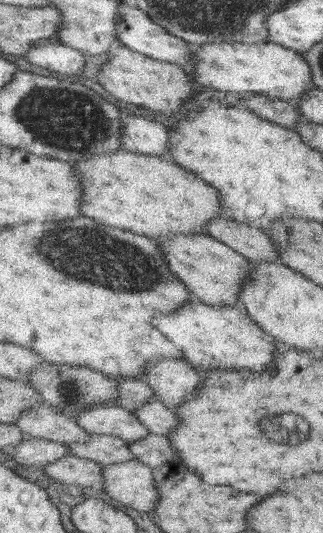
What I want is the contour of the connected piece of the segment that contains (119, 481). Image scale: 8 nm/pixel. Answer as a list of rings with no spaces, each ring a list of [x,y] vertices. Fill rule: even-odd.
[[[139,459],[105,465],[105,492],[112,502],[120,502],[146,516],[160,503],[160,490],[153,470]]]

